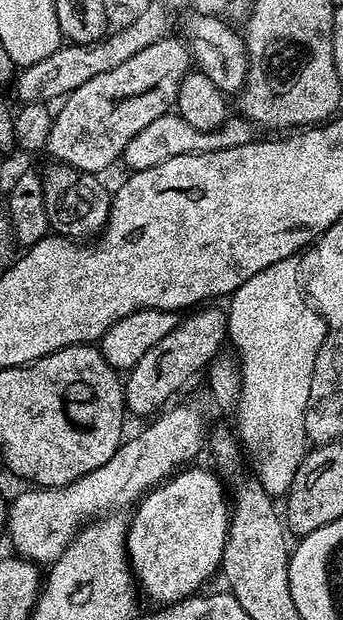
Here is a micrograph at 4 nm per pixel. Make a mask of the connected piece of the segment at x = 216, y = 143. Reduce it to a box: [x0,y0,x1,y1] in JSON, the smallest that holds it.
[121,113,256,172]

